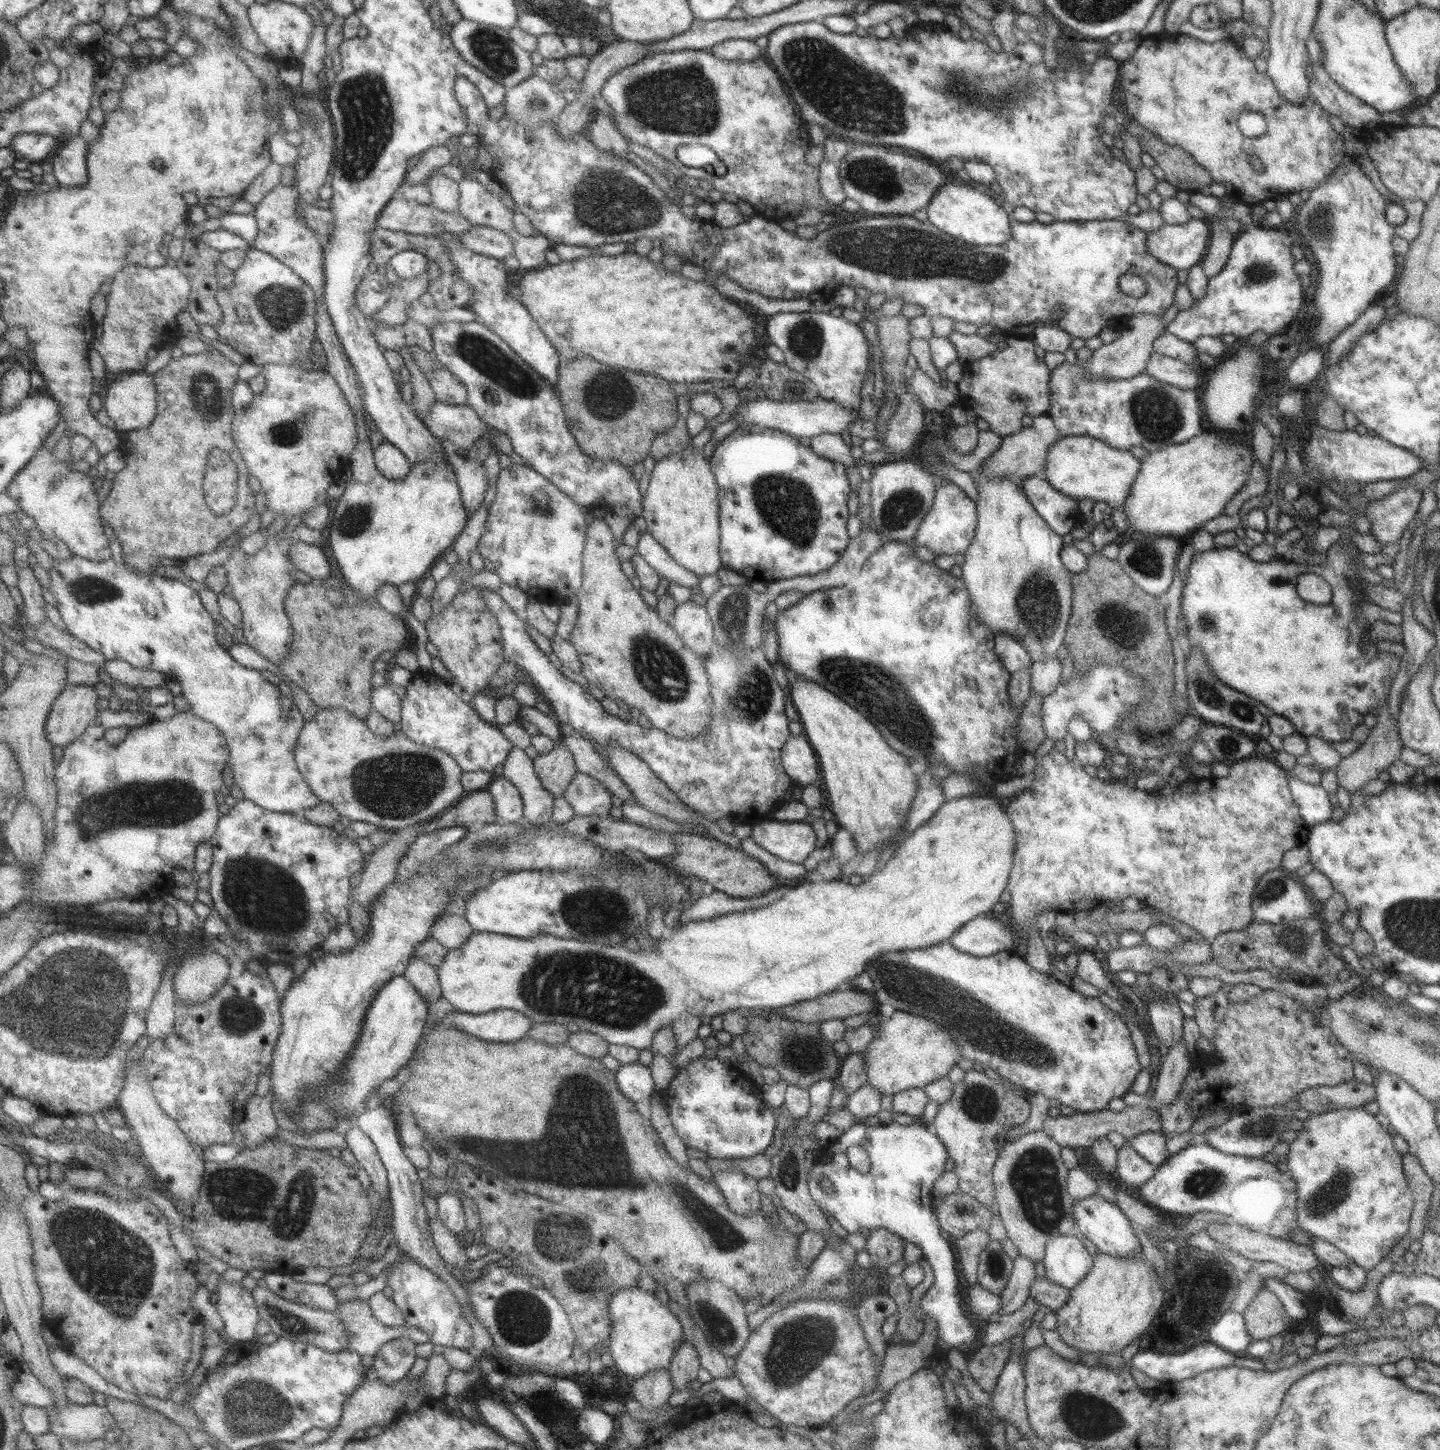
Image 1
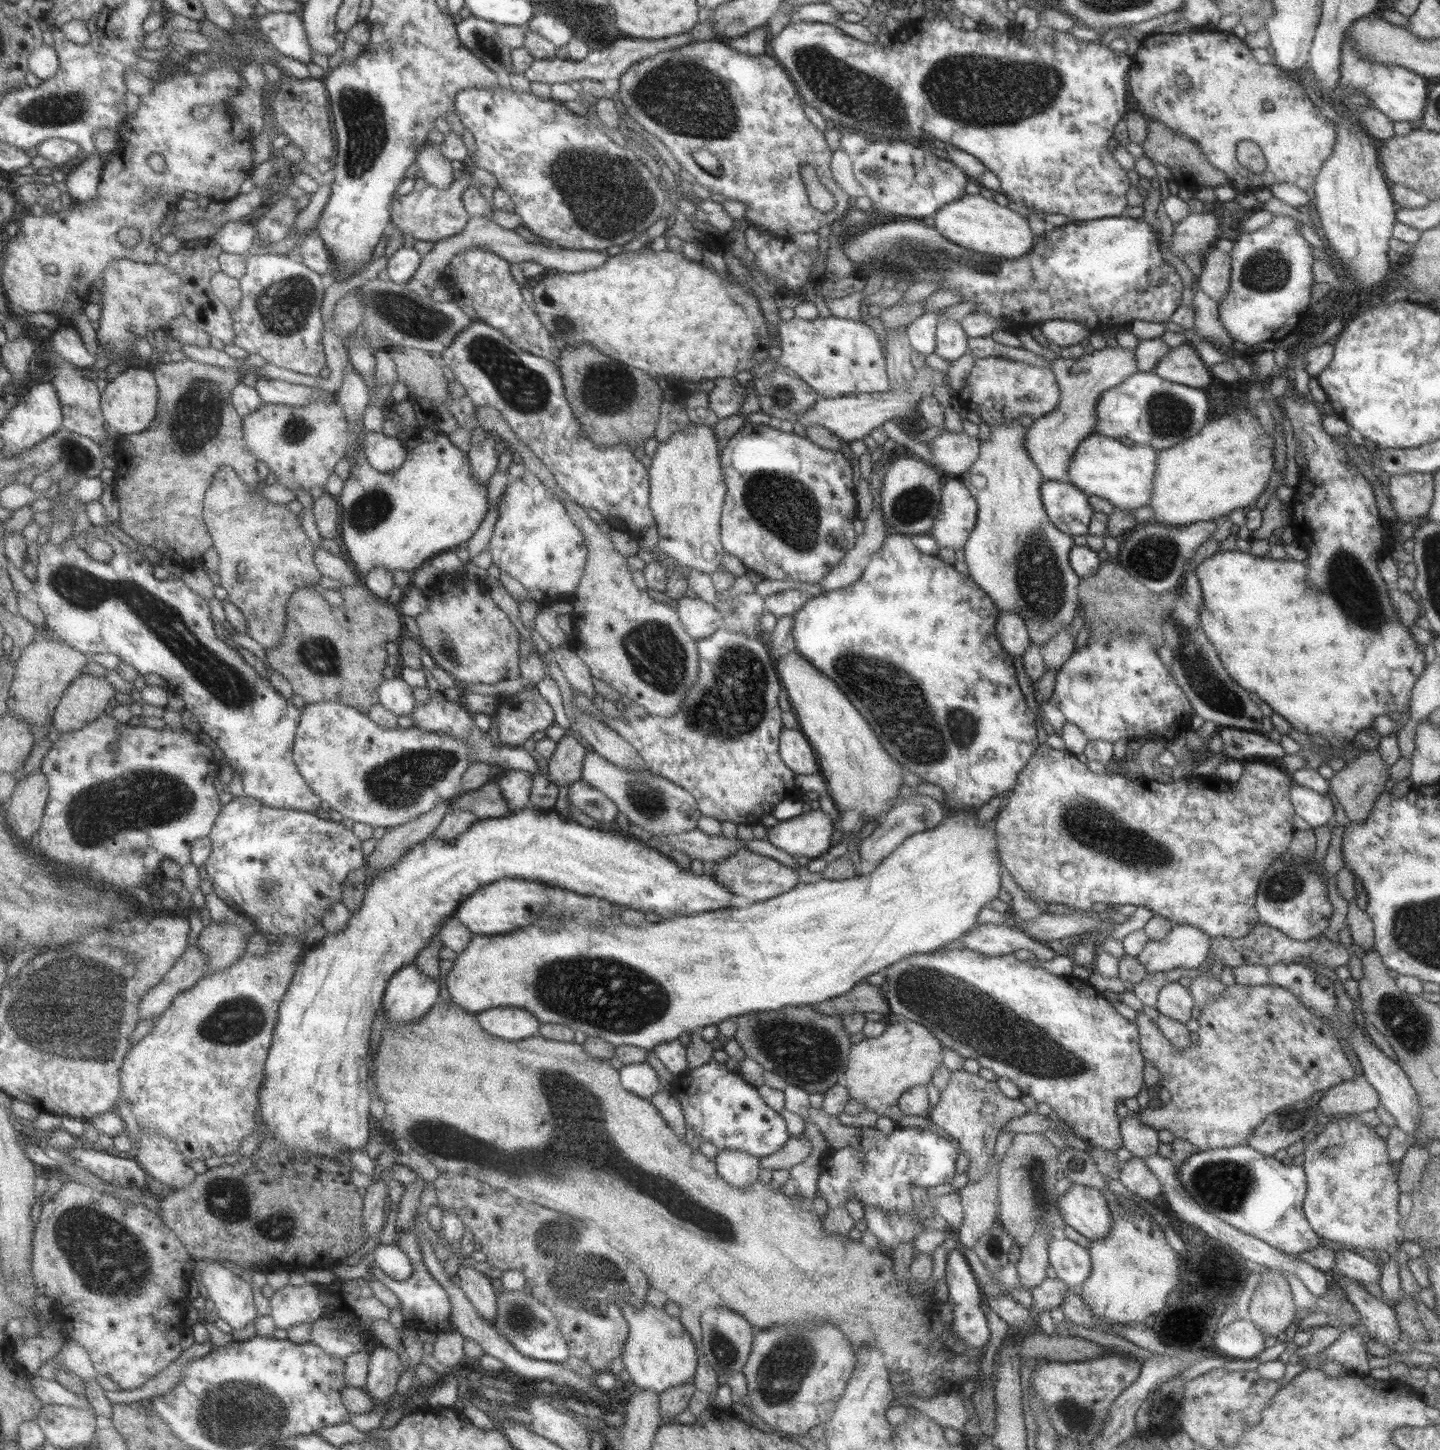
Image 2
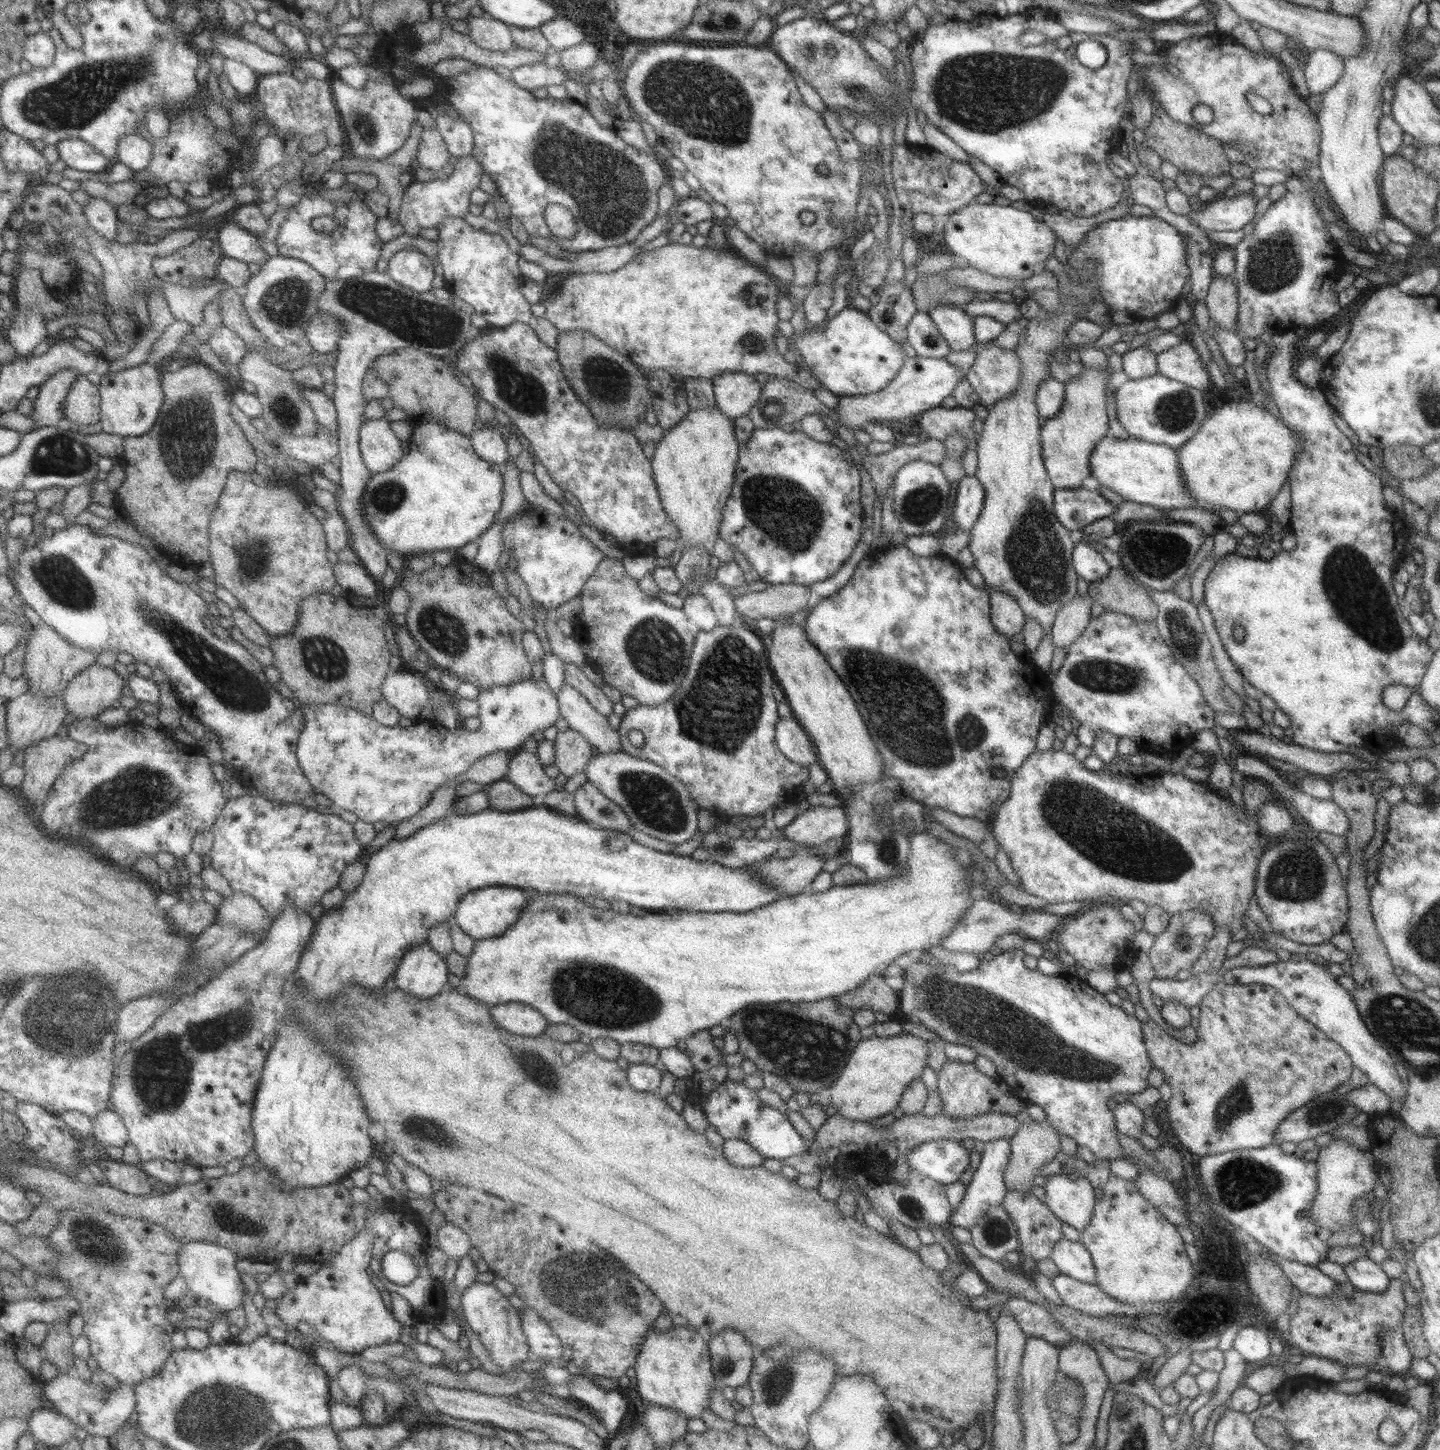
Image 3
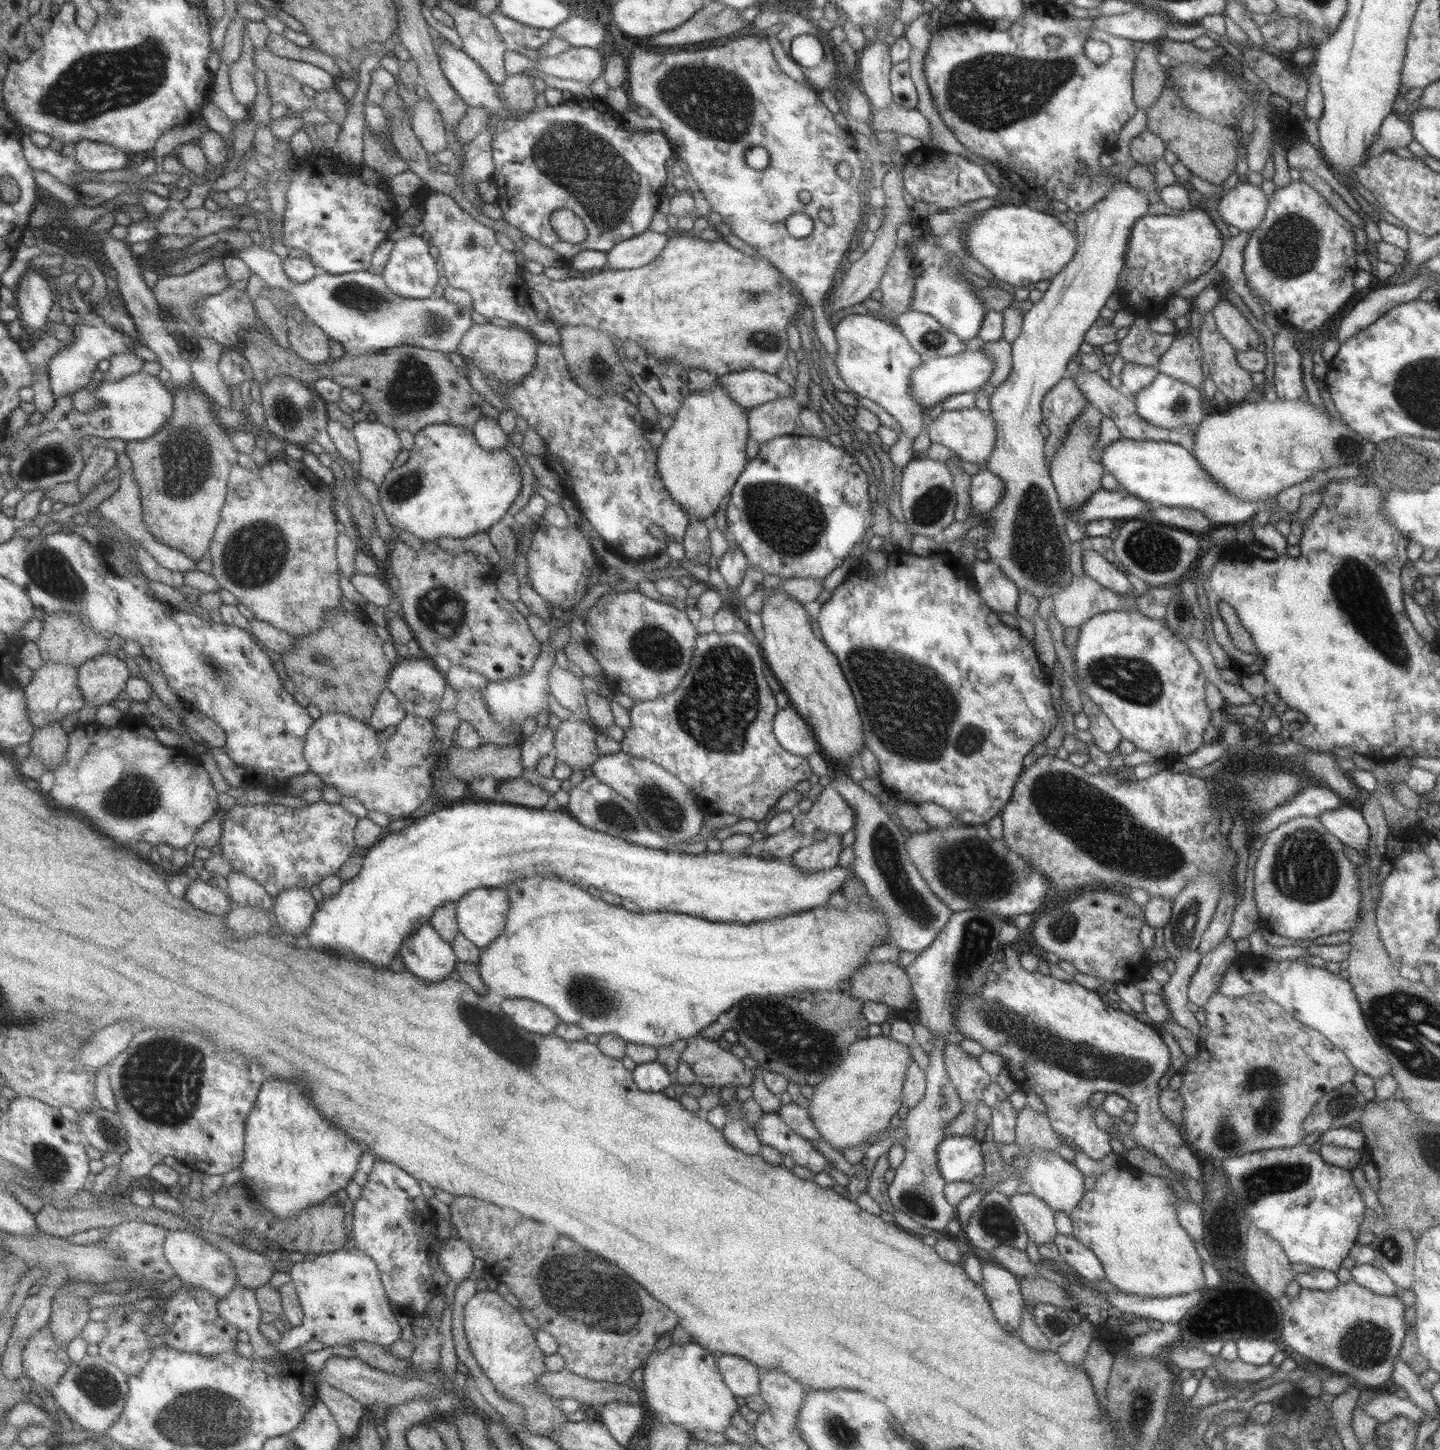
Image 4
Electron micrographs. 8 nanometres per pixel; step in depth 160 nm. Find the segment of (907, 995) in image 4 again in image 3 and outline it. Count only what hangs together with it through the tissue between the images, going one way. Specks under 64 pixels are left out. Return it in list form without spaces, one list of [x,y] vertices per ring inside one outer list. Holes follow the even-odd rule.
[[[880,974],[871,975],[855,990],[845,992],[835,999],[841,1007],[870,1009],[888,1016],[899,1006],[898,991],[888,987]]]

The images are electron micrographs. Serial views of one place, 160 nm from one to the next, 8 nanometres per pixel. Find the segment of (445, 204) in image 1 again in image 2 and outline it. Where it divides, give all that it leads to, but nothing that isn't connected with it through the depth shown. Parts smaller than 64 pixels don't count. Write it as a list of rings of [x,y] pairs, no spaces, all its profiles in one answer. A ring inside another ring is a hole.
[[[429,144],[420,150],[415,164],[427,182],[437,188],[449,188],[456,181],[455,163],[443,156],[440,145]]]

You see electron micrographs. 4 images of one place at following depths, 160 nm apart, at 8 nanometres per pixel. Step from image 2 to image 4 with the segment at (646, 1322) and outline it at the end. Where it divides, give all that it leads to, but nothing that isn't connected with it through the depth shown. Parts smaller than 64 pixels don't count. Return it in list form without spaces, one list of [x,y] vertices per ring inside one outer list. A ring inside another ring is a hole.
[[[699,1344],[670,1345],[663,1352],[652,1352],[642,1366],[642,1393],[651,1416],[669,1420],[692,1432],[711,1430],[723,1433],[730,1425],[730,1416],[739,1407],[734,1395],[723,1382],[718,1371],[717,1352],[709,1352]]]

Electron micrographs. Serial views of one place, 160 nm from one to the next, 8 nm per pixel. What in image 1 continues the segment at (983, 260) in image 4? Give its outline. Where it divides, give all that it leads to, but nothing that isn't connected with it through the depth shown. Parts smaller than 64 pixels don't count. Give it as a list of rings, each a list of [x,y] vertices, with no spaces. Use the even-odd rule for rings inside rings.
[[[950,179],[947,183],[939,185],[931,195],[925,212],[935,228],[966,244],[997,246],[1010,239],[1011,216],[993,201],[993,197],[968,187],[967,180],[965,184],[954,184],[954,180]]]

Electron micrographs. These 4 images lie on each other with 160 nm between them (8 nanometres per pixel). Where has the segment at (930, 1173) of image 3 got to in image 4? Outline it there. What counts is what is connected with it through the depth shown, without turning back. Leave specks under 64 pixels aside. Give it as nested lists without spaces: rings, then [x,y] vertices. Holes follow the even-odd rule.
[[[944,1136],[936,1148],[936,1163],[943,1180],[948,1182],[967,1182],[975,1176],[983,1175],[983,1156],[979,1150],[980,1143],[974,1137],[968,1136]]]

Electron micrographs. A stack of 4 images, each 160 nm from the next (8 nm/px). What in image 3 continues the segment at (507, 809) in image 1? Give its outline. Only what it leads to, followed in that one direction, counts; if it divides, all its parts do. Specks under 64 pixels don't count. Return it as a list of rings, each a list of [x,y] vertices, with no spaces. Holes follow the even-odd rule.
[[[523,750],[511,758],[509,766],[510,770],[504,779],[529,797],[533,801],[532,807],[544,807],[543,799],[554,790],[555,784],[543,773],[537,754]]]

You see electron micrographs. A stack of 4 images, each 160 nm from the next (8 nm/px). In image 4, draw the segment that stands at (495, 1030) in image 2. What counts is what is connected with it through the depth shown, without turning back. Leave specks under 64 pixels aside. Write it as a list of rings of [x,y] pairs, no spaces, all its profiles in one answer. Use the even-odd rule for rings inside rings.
[[[505,998],[498,1006],[519,1028],[538,1035],[551,1035],[559,1022],[551,1009],[525,998]]]

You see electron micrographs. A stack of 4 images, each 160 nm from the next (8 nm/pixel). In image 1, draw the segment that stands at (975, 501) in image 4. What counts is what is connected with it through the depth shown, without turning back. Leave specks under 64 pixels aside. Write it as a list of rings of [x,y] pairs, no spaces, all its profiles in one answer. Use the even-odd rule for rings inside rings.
[[[951,481],[942,482],[942,484],[937,485],[933,504],[919,524],[917,532],[912,536],[910,544],[911,546],[927,548],[935,555],[963,554],[973,540],[976,525],[975,502]]]

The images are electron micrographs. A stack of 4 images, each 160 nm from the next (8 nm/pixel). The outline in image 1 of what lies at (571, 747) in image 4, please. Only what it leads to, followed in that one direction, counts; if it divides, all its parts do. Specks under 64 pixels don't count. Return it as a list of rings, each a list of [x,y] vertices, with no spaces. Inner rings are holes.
[[[561,740],[554,744],[551,751],[533,758],[532,766],[541,787],[554,798],[564,794],[569,782],[577,774],[573,755],[565,749]]]

